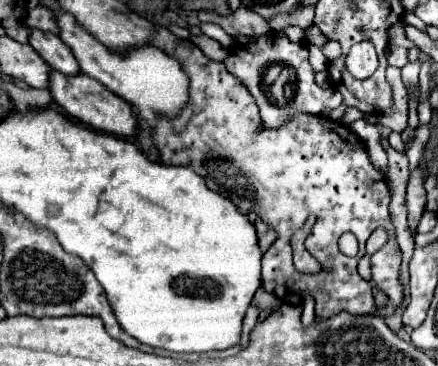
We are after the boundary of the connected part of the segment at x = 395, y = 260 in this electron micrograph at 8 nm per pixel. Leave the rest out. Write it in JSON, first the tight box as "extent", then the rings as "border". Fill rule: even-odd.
{"extent":[154,31,404,319],"border":[[[166,31],[166,43],[168,55],[182,61],[192,83],[190,103],[184,111],[176,119],[158,119],[158,127],[154,129],[154,141],[160,149],[162,163],[194,167],[212,191],[228,197],[244,213],[254,211],[268,227],[278,231],[278,241],[262,259],[262,287],[292,305],[312,295],[316,299],[318,319],[328,319],[340,311],[354,315],[392,315],[404,299],[398,279],[402,253],[388,213],[388,183],[370,163],[364,141],[342,123],[322,115],[296,115],[296,119],[288,119],[280,129],[256,133],[260,113],[244,83],[228,73],[224,63],[208,59],[192,41],[176,39]],[[310,215],[316,217],[316,223],[306,239],[306,249],[330,271],[298,273],[292,265],[290,235],[298,231]],[[378,227],[388,231],[388,241],[380,251],[370,255],[372,279],[366,281],[358,273],[358,261],[366,255],[366,241],[372,229]],[[346,231],[354,233],[360,243],[360,253],[352,259],[344,257],[338,249],[338,237]],[[372,283],[388,297],[382,309],[376,307]]]}

